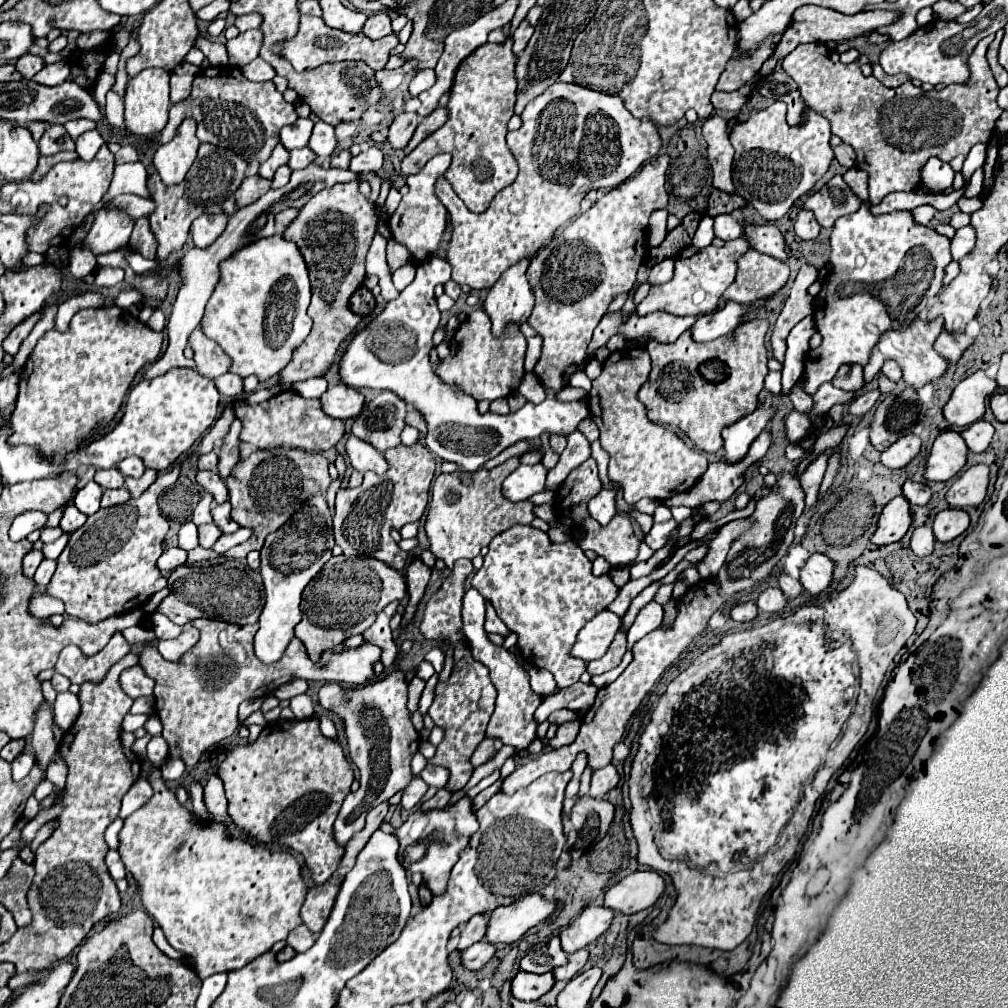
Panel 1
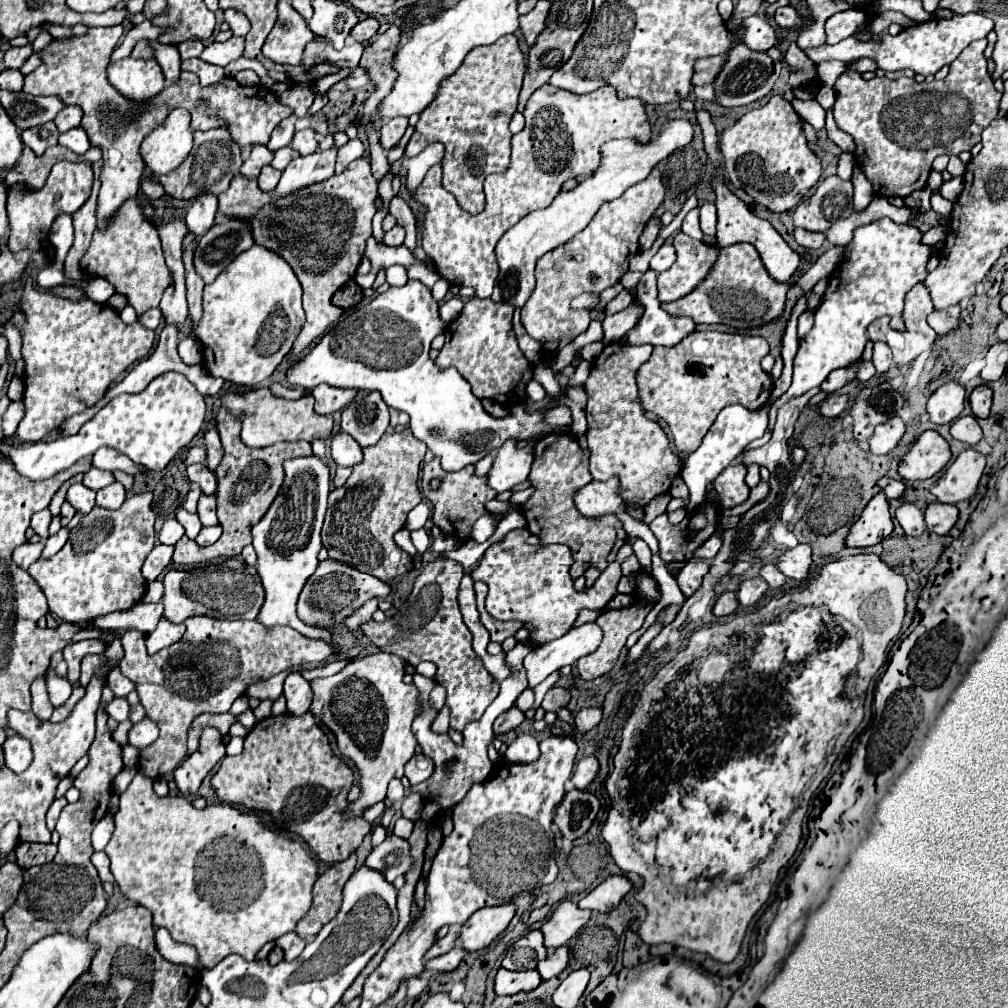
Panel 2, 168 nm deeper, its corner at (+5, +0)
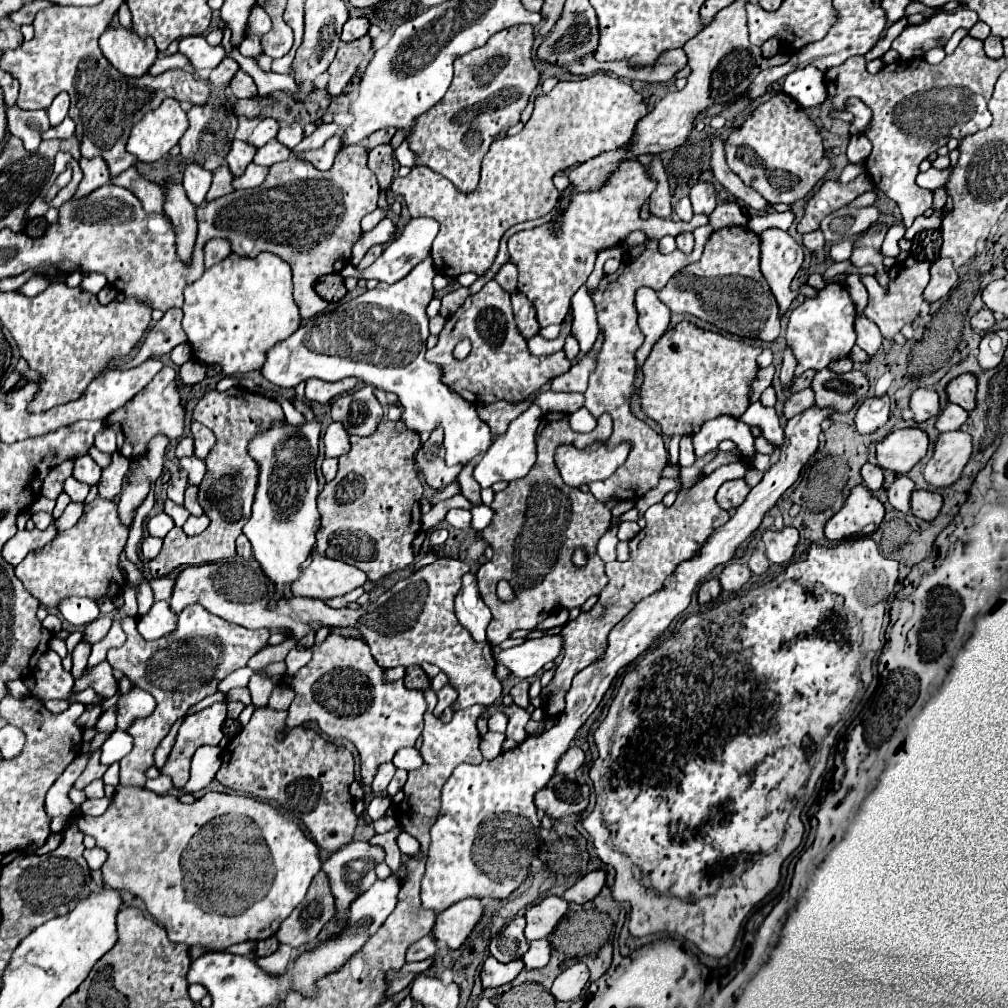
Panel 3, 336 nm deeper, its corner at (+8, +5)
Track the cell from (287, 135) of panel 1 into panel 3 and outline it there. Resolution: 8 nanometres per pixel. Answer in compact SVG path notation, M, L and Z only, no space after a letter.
M262 119L262 121L254 127L252 135L248 137L248 143L254 145L254 147L262 147L262 145L266 145L270 139L274 139L276 133L278 133L278 123L276 123L274 119Z

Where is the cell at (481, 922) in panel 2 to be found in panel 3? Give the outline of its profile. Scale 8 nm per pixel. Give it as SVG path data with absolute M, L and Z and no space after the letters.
M476 897L462 899L458 903L450 905L446 911L436 913L432 937L436 941L446 943L448 949L458 949L466 941L466 937L470 935L474 925L480 921L482 911L484 911L484 907L482 907L480 899L476 899Z

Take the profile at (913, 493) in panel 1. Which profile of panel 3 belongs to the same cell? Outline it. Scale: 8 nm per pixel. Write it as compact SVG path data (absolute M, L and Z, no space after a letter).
M864 463L862 469L860 469L860 477L862 477L862 485L868 487L870 491L882 489L884 475L882 475L882 469L880 467L876 467L872 463Z

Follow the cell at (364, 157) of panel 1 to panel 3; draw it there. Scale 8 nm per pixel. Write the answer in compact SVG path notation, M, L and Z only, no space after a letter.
M334 135L328 139L328 143L322 145L322 149L316 149L316 151L304 151L304 153L296 153L296 157L302 157L304 161L310 161L316 169L320 171L326 171L332 167L334 163L334 157L340 149L340 135Z

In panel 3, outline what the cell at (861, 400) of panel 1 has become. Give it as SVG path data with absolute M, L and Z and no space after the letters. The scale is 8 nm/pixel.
M806 389L806 391L798 391L794 395L790 395L786 401L784 401L784 417L790 419L806 409L810 409L814 405L814 393L812 389Z

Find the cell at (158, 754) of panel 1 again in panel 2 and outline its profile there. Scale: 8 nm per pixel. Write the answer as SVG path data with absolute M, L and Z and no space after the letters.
M145 718L139 724L133 724L133 728L129 732L129 744L135 746L137 750L141 750L141 748L147 748L147 744L153 744L153 740L157 740L157 736L159 736L157 726L149 718Z

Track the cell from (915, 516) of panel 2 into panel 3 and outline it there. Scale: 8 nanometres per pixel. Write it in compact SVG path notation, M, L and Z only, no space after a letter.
M900 475L900 477L896 477L890 485L888 485L888 489L886 489L886 493L888 493L888 503L894 507L894 509L898 509L898 511L902 511L902 513L908 513L910 511L910 493L914 491L914 481L908 477L908 475Z

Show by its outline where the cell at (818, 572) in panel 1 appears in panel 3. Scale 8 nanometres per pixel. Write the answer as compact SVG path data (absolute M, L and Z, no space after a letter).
M784 527L780 531L766 529L762 533L762 541L764 541L764 547L766 547L766 557L772 563L784 565L794 555L794 549L796 549L796 543L798 543L798 529L794 529L794 527Z

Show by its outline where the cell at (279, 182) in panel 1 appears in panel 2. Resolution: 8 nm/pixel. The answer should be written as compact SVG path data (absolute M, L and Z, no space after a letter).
M265 166L263 170L261 170L261 174L259 174L259 188L263 190L263 192L273 192L275 190L275 186L277 186L277 182L279 182L279 178L281 178L281 172L279 170L275 170L273 166Z

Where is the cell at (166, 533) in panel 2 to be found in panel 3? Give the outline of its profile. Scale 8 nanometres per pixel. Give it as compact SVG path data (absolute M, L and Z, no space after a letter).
M158 513L158 515L150 517L146 523L146 531L152 537L164 537L172 527L174 527L174 521L166 513Z

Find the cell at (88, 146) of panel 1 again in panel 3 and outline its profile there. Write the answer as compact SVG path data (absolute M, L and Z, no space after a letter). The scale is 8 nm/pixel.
M66 117L60 125L50 127L50 129L42 135L42 139L68 139L68 137L72 137L72 135L74 135L74 121L72 121L70 117Z

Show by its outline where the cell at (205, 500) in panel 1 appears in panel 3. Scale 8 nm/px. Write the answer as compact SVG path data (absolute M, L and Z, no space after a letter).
M186 475L180 477L180 479L176 479L176 481L172 481L168 485L168 491L166 491L168 499L172 499L174 503L184 503L184 489L186 489L186 485L188 485Z

